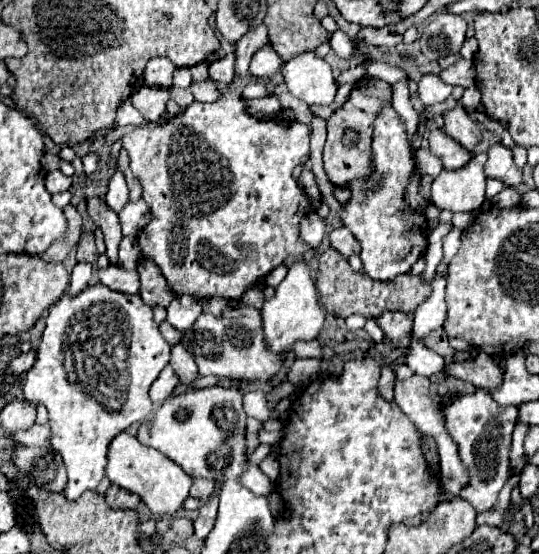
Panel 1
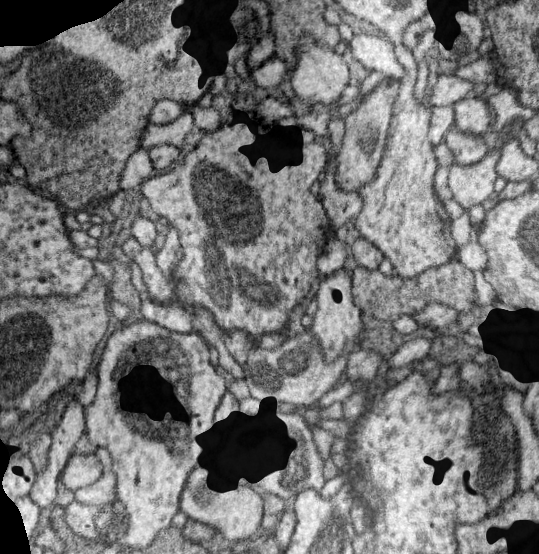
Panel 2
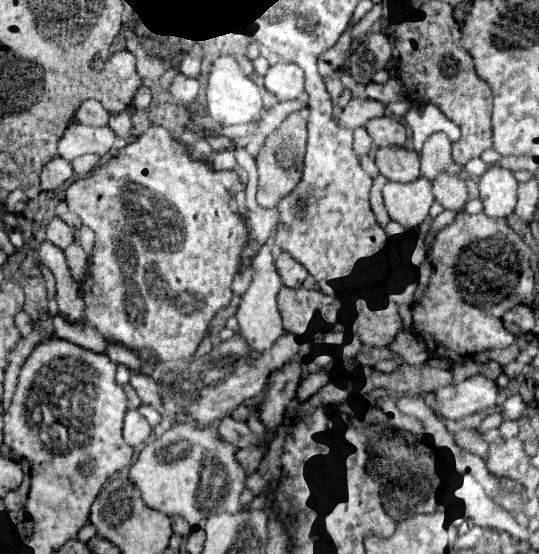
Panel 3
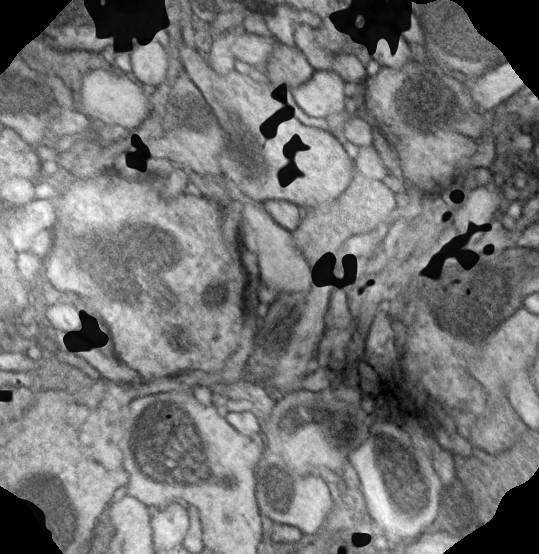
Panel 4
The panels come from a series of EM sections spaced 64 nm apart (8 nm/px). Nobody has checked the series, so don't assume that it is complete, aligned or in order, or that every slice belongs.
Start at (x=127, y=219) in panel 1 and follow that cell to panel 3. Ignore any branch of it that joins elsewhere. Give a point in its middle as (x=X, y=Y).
(x=84, y=236)

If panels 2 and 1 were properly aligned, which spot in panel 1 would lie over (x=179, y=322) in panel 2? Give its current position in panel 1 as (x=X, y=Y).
(x=130, y=284)

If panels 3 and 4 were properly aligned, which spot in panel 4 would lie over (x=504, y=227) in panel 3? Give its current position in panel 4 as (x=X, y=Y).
(x=410, y=64)

